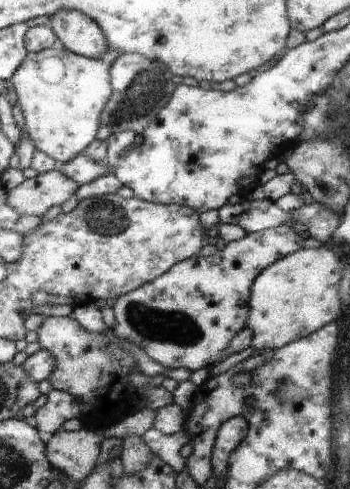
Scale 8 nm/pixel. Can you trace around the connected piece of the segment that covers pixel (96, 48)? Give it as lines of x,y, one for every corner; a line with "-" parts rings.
63,10
49,19
49,27
56,32
60,45
73,53
98,59
112,50
99,23
87,14

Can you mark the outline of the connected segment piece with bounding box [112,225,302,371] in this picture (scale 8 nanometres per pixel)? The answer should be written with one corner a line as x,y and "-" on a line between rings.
280,225
268,230
263,230
259,233
247,233
244,238
235,242
229,242
225,245
223,250
217,251
213,256
207,256
204,258
201,254
196,257
186,259
184,262
177,264
169,273
166,273
163,277
157,278
156,281
151,282
149,285
145,285
134,292
125,294
117,299
114,304
114,314
116,316
114,326
112,328
114,336
125,339
142,348
148,354
148,356
157,362
159,365
168,369
185,368
190,371
197,370
198,368
207,368
214,361
218,362
223,359
225,355
223,350
228,346
228,343
242,330
244,329
246,318
249,313
249,296
250,287
253,280
257,277
257,274
261,273
267,266
270,266
273,262
276,262
279,258
284,258
297,250
302,249
302,238
299,233
295,233
289,226

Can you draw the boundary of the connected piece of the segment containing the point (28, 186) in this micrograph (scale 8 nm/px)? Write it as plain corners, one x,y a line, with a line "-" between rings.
50,171
23,181
8,192
9,205
23,215
42,217
53,206
64,206
81,186
60,171

